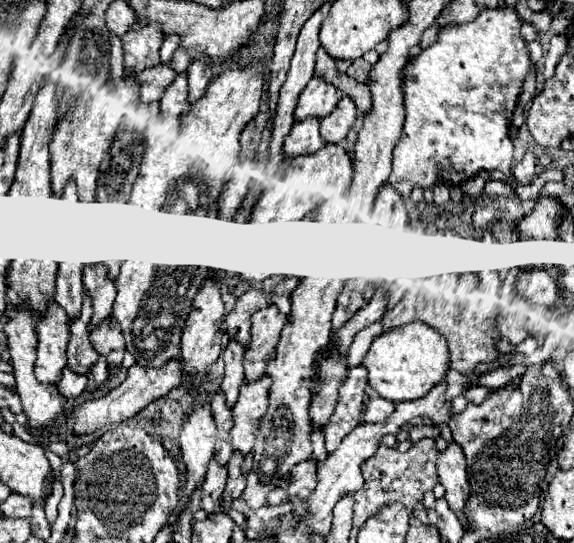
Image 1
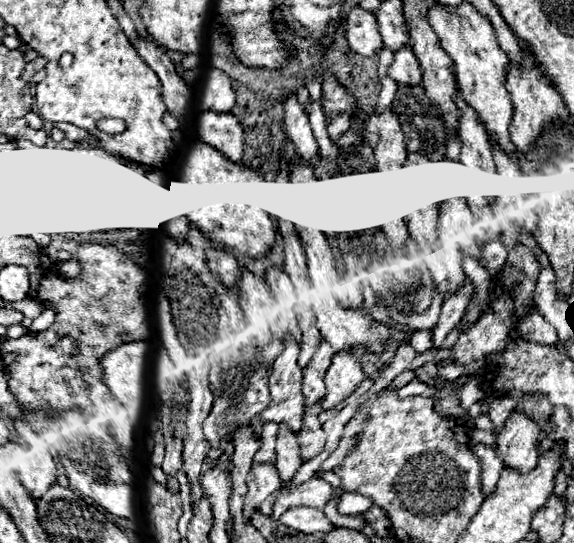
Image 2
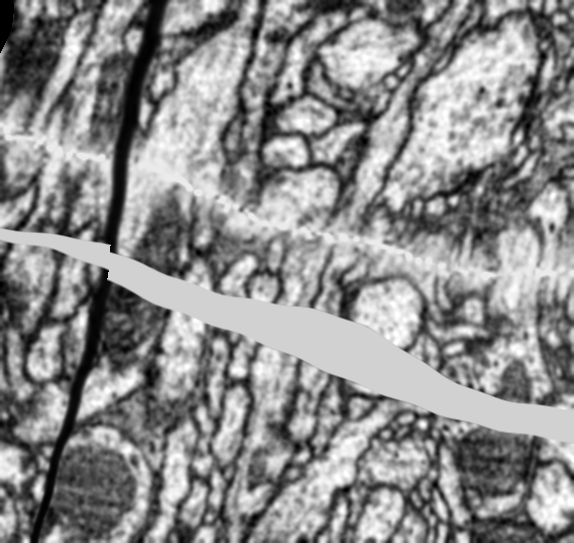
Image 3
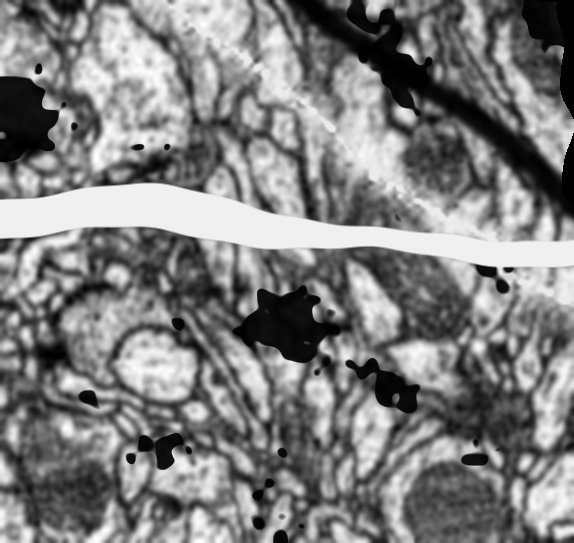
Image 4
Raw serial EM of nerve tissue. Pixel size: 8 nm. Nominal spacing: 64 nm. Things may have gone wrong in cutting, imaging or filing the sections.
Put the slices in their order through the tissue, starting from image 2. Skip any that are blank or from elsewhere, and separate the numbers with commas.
2, 4, 1, 3

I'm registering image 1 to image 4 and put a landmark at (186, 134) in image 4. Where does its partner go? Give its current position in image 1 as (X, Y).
(419, 141)

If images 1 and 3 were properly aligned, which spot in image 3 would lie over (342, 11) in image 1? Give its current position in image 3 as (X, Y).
(354, 35)

